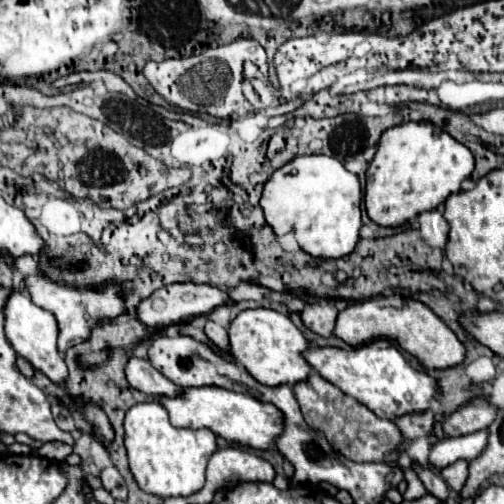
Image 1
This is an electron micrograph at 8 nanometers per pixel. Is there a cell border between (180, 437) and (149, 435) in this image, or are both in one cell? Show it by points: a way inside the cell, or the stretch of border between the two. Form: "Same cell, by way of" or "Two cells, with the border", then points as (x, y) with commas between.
Same cell, by way of (164, 447)

